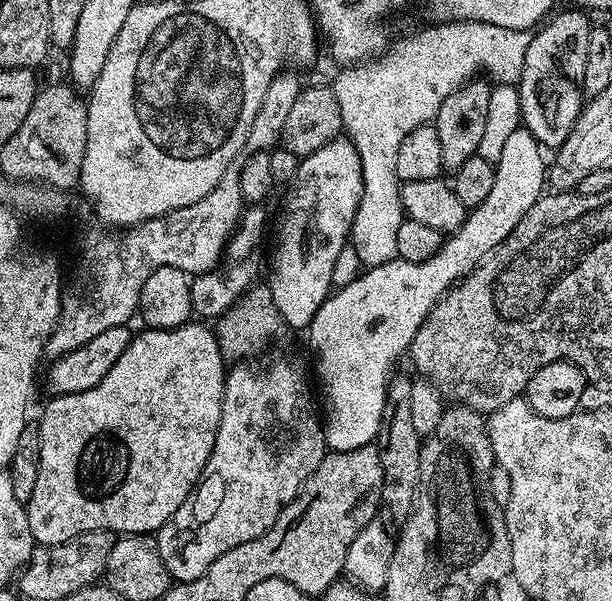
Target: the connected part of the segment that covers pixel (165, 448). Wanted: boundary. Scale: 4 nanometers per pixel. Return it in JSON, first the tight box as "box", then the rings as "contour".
{"box":[25,323,227,545],"contour":[[[188,323],[176,329],[149,329],[143,333],[136,332],[131,338],[129,347],[125,347],[125,355],[117,359],[113,371],[97,383],[97,387],[89,387],[89,391],[80,393],[60,393],[52,396],[43,418],[37,421],[41,435],[41,467],[37,471],[37,484],[33,486],[33,495],[25,502],[29,515],[29,527],[33,531],[33,539],[39,545],[56,545],[65,543],[82,533],[94,529],[105,529],[116,535],[128,533],[154,534],[185,503],[185,499],[194,491],[199,478],[205,471],[205,463],[213,451],[213,443],[217,435],[217,427],[221,423],[221,403],[223,402],[223,383],[227,380],[227,369],[214,332],[206,329],[203,323]]]}

